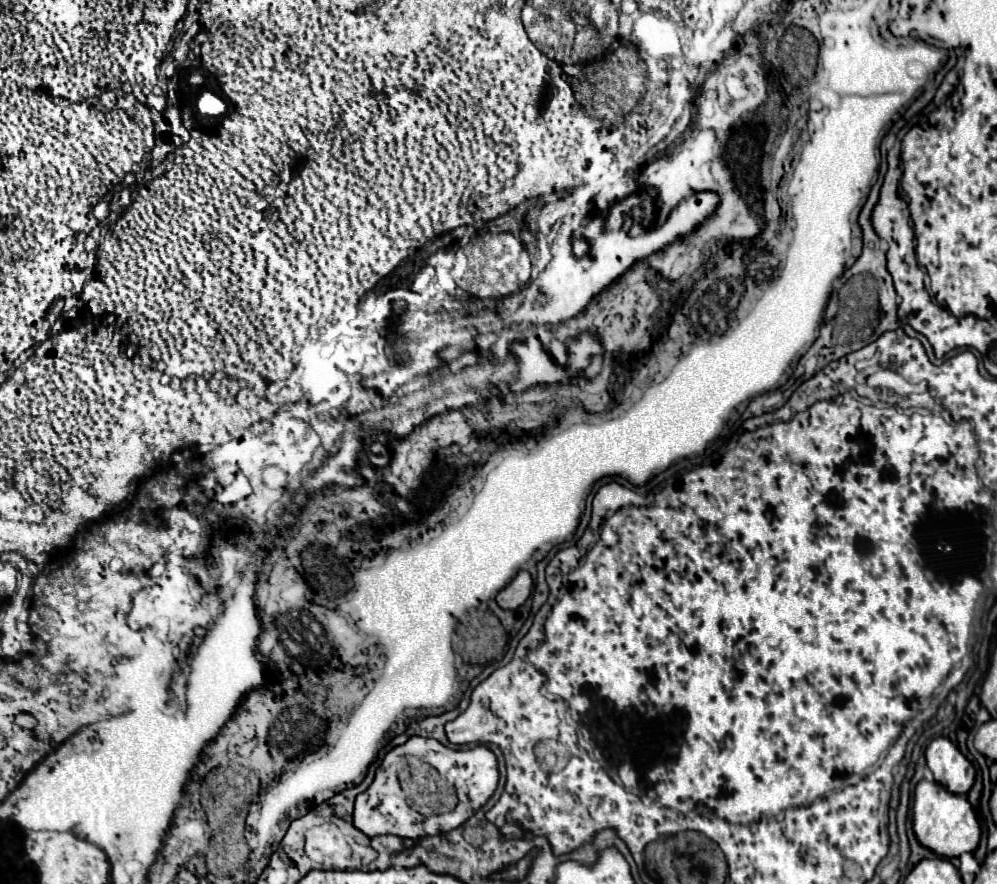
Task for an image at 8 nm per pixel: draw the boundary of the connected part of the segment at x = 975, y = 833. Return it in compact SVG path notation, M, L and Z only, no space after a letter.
M921 780L915 788L915 802L913 802L913 830L917 840L945 858L961 856L963 852L973 852L981 838L981 828L977 814L967 800L967 796L953 794L945 786L935 780Z

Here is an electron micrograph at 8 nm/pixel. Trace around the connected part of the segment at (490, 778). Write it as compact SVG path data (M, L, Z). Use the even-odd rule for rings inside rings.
M413 736L405 744L396 746L386 754L375 774L373 786L357 796L353 824L371 838L379 834L395 834L415 840L423 836L443 834L469 820L495 792L497 782L497 758L489 748L475 746L471 750L451 750L433 738ZM405 800L411 800L411 806L423 816L415 816L415 810L409 808ZM431 812L441 816L425 818Z

